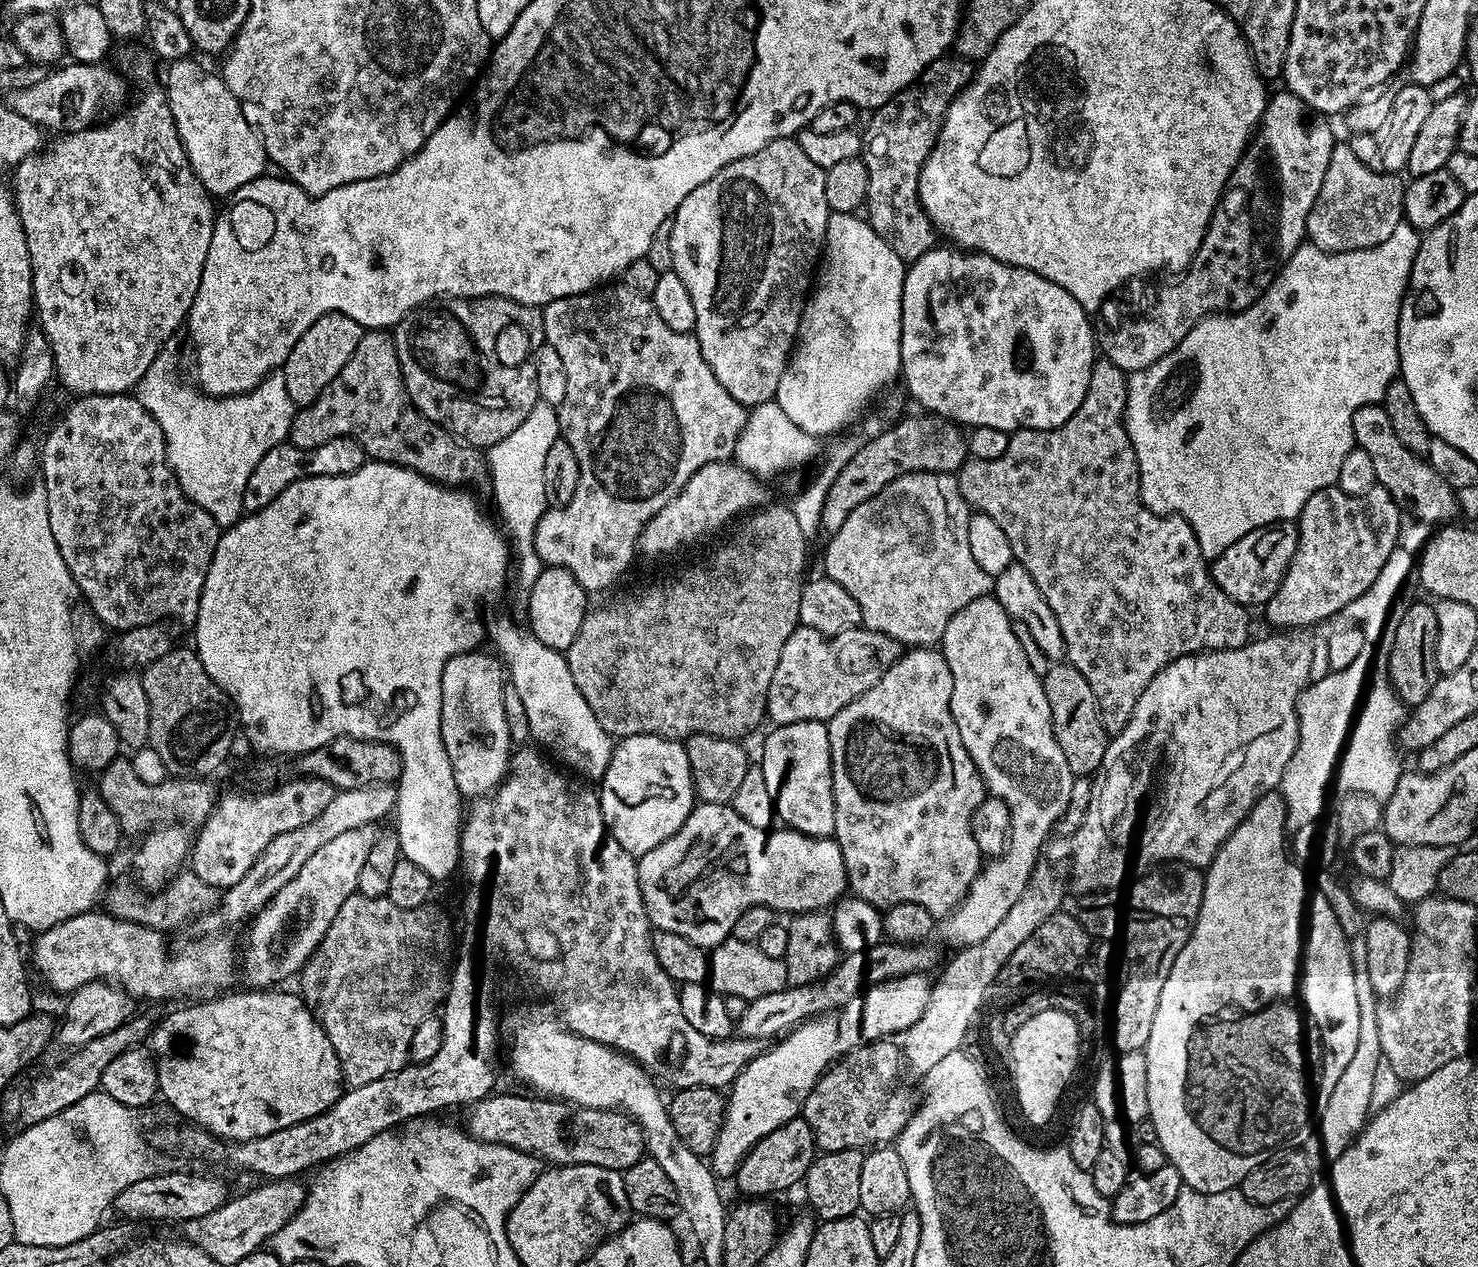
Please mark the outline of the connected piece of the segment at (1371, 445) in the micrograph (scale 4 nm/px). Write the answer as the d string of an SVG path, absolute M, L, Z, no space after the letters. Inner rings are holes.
M1364 404L1354 410L1352 419L1352 438L1355 447L1366 450L1370 454L1374 465L1374 474L1379 487L1394 498L1401 513L1413 516L1424 524L1440 526L1445 522L1452 522L1456 516L1457 493L1448 485L1446 478L1430 466L1423 456L1416 456L1406 446L1402 445L1394 429L1390 426L1386 410L1380 404Z

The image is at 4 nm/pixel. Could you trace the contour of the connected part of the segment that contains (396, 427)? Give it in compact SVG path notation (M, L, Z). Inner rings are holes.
M384 330L365 331L358 342L358 350L338 370L334 382L314 398L305 408L299 409L291 417L288 425L287 443L299 448L317 448L339 436L354 438L362 446L365 457L382 464L397 464L403 468L422 474L427 480L435 480L445 486L472 486L489 479L488 462L485 453L471 444L451 436L442 426L430 422L417 408L412 407L408 391L404 389L402 370L398 362L395 339Z

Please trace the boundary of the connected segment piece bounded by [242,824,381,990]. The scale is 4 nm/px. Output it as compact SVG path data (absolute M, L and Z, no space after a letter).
M374 824L357 826L355 830L350 830L347 834L341 834L339 838L333 840L327 846L321 846L319 850L307 860L306 866L274 894L272 901L261 911L252 917L247 925L248 937L242 944L242 956L244 952L244 980L245 985L256 990L268 990L273 986L280 986L283 980L295 977L304 969L304 964L312 955L317 946L326 938L326 930L330 930L330 922L334 922L334 914L338 914L342 902L350 898L357 892L358 873L362 871L362 866L366 862L366 854L370 854L374 842L378 842L381 829Z

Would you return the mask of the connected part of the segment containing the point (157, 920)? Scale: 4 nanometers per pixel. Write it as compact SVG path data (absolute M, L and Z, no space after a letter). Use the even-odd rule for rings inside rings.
M191 870L177 872L163 888L153 892L145 890L132 878L115 880L107 885L102 896L102 904L106 911L126 922L141 924L165 934L171 934L175 928L180 928L191 920L199 921L207 917L219 905L221 897L218 889L202 882L202 878L198 878L198 874L194 874Z

